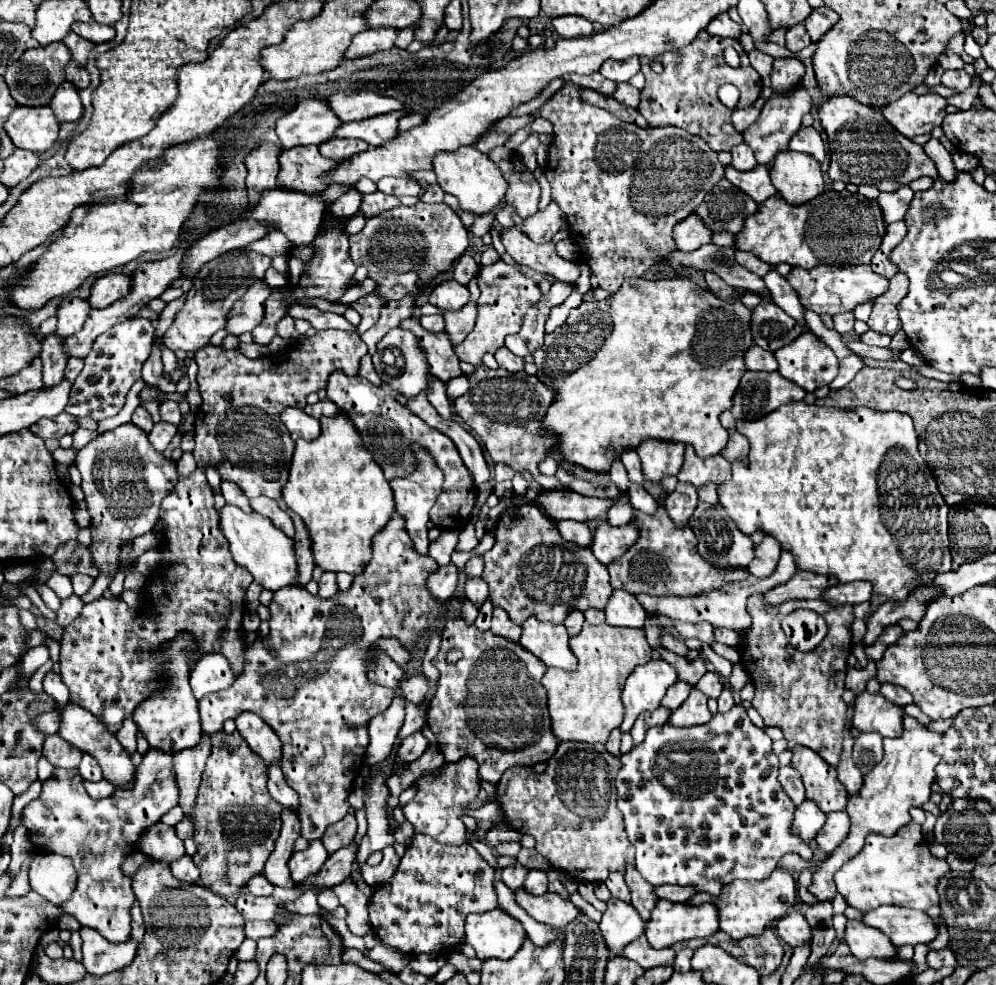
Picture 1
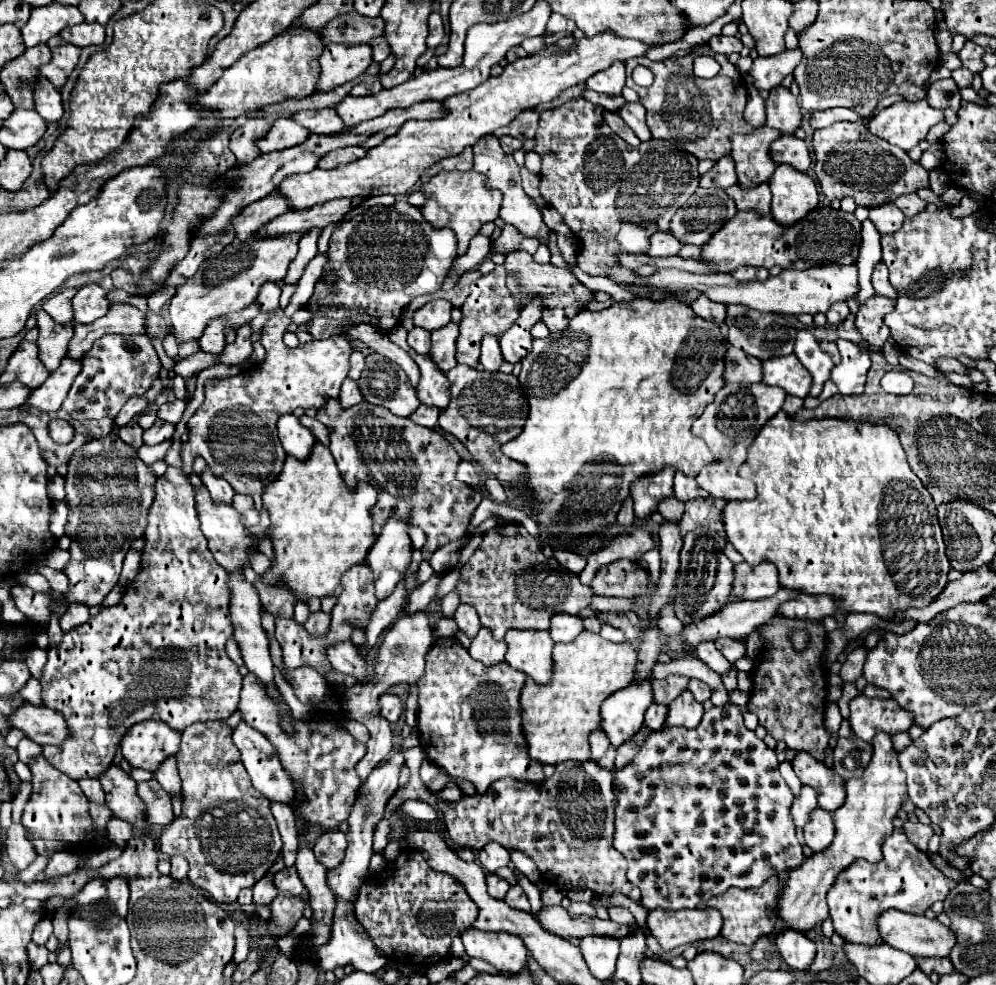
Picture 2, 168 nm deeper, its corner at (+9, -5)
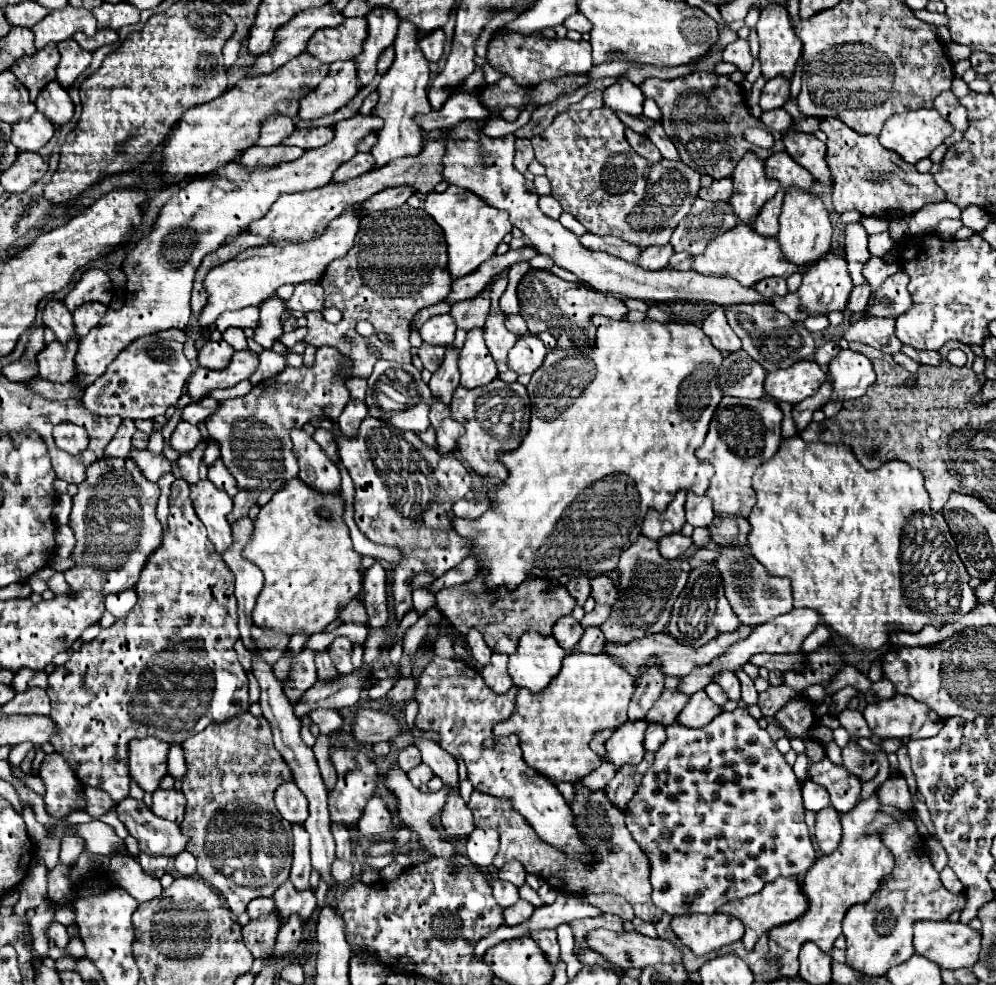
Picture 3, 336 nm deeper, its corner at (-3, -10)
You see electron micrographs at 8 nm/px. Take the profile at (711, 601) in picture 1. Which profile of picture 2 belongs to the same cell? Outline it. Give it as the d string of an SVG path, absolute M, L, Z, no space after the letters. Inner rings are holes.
M594 596L590 604L592 610L600 610L600 612L628 612L634 610L634 606L636 606L634 600L628 598L600 598L600 596Z

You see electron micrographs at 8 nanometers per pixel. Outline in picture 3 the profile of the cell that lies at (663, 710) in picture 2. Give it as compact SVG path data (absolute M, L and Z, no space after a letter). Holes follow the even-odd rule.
M648 725L646 733L644 733L644 751L656 753L656 749L660 749L660 745L666 741L666 733L662 725Z

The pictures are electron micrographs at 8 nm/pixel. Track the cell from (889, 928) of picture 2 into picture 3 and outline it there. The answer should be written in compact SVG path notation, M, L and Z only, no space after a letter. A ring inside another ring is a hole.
M916 921L914 923L914 947L918 955L924 955L926 959L934 961L942 969L960 969L976 965L978 953L980 953L980 931L974 931L972 927L964 923L938 923L938 921Z

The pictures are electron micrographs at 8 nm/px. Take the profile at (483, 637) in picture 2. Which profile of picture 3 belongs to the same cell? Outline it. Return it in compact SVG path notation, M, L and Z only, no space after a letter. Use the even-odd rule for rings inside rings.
M494 653L492 661L480 671L480 675L484 677L484 683L494 693L506 693L512 687L512 679L510 679L506 667L508 667L508 655Z

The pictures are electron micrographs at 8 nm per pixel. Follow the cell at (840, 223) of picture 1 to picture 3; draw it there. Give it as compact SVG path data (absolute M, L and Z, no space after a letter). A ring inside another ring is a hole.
M738 223L734 229L712 239L712 243L708 243L706 251L692 259L690 269L700 275L732 277L744 287L754 287L756 281L762 281L768 277L784 277L786 279L788 275L792 275L796 271L804 271L804 267L796 267L784 259L778 239L760 237L752 227L748 227L744 223Z

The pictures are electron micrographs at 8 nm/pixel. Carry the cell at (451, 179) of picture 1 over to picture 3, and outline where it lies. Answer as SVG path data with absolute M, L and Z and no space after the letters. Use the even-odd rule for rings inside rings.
M452 185L444 193L428 193L424 201L424 209L444 231L446 245L448 245L448 273L452 275L452 279L476 271L486 259L494 255L504 235L510 233L512 229L508 221L508 213L498 211L486 205L484 201L480 201L480 197L476 197L474 193Z

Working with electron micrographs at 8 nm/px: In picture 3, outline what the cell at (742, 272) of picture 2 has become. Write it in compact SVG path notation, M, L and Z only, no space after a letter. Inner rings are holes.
M768 277L768 279L760 281L760 283L756 283L754 289L756 289L758 293L762 293L764 299L772 299L772 297L776 297L776 295L784 295L784 293L788 293L788 289L786 289L786 281L780 279L780 277Z

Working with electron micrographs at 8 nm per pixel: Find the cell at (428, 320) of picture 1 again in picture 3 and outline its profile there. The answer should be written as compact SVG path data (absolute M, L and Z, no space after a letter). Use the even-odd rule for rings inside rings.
M422 343L422 347L418 349L418 357L420 357L422 365L424 365L430 373L434 373L434 371L440 367L442 359L444 359L444 349L442 349L442 347L436 347L436 345Z

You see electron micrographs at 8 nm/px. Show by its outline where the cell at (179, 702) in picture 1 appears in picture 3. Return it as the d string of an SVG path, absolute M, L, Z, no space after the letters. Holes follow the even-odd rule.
M156 737L130 741L130 777L146 791L154 793L166 775L166 755L170 745Z

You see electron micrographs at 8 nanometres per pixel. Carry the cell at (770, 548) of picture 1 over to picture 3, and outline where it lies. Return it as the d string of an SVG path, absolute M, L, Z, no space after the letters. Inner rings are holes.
M724 547L718 551L714 565L724 579L724 595L728 595L728 601L734 609L734 613L740 619L740 625L764 625L772 621L778 615L784 615L794 609L792 605L792 587L788 577L776 577L770 575L758 561L748 561L740 553L736 553L736 547Z

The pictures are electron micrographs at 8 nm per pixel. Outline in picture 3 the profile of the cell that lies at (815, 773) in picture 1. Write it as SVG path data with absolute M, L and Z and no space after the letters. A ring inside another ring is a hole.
M828 759L820 761L824 765L822 773L812 773L810 779L830 793L832 807L838 813L848 813L856 801L860 799L860 779L856 775L850 775L842 765L834 765Z

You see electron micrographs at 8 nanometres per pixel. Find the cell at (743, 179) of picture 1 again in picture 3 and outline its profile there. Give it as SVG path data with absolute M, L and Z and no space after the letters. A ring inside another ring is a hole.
M780 187L778 193L762 207L762 211L758 213L752 229L756 233L760 233L762 237L776 237L778 235L778 217L780 217L780 211L782 211L782 201L784 201L784 189Z

